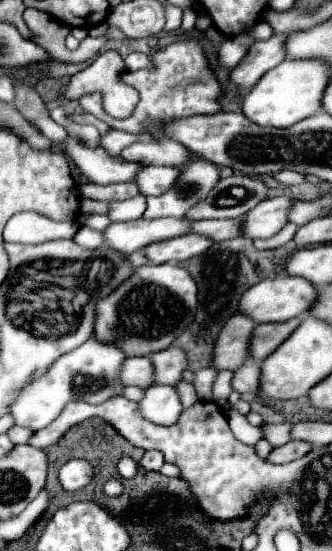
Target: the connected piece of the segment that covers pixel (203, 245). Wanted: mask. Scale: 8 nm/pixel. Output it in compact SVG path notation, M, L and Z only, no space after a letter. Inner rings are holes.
M188 233L182 237L174 237L168 241L160 241L160 243L152 243L146 249L146 255L150 259L150 263L182 263L184 259L190 259L192 255L202 255L204 251L208 251L212 247L212 239L208 239L206 235L196 235L196 233Z

